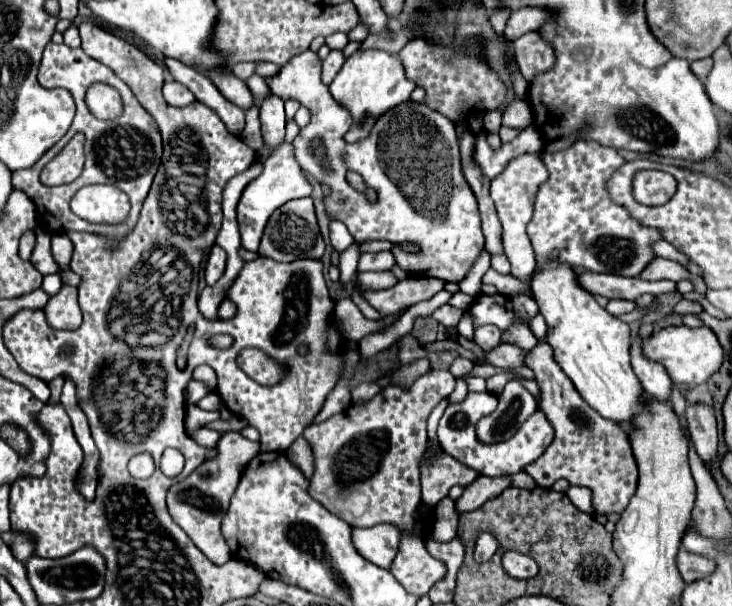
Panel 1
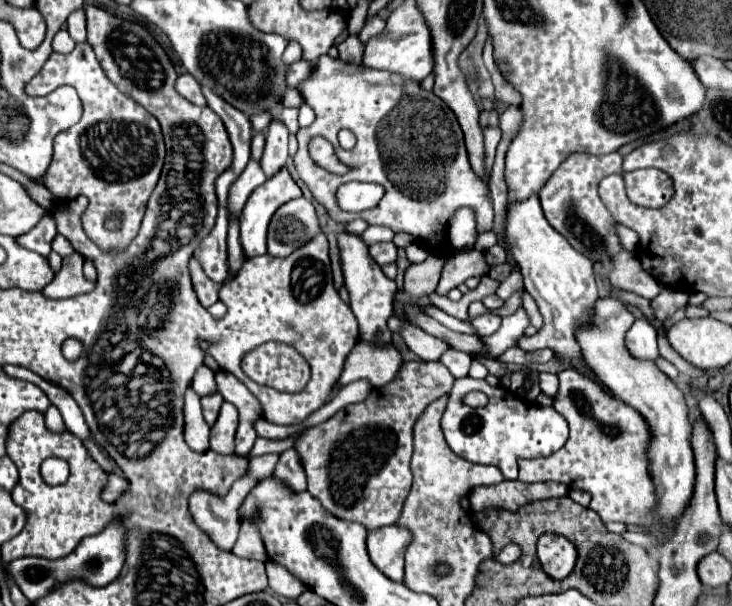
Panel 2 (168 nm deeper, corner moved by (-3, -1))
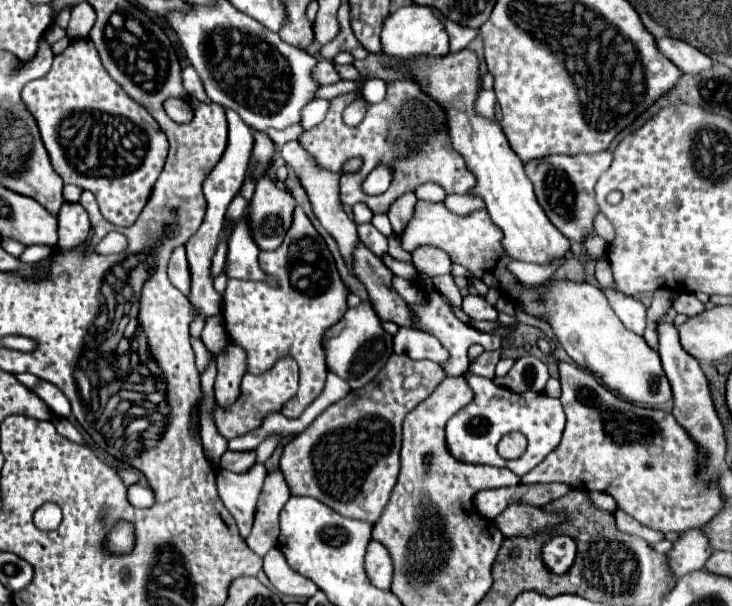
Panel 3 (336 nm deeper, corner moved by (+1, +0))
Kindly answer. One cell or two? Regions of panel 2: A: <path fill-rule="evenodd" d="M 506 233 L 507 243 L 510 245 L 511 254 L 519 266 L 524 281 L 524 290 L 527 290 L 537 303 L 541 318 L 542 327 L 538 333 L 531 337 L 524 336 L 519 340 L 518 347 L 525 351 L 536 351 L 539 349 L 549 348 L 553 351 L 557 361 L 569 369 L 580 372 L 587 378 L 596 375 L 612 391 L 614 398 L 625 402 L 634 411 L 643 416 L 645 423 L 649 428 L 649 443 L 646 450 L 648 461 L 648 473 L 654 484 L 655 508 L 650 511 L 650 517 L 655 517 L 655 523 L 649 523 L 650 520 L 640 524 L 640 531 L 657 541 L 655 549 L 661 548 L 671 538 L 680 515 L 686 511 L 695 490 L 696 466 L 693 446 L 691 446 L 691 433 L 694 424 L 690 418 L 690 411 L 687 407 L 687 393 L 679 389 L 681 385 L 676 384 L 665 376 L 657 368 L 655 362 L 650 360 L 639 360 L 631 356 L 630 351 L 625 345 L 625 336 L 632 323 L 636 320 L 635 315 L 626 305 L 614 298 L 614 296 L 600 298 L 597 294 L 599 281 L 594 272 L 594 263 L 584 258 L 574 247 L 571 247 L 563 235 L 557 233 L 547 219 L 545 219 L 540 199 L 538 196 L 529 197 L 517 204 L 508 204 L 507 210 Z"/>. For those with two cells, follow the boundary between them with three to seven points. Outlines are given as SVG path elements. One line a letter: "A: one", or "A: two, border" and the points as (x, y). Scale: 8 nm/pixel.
A: two, border (599, 297), (594, 302), (593, 324), (582, 328), (575, 336), (582, 357), (596, 374)

